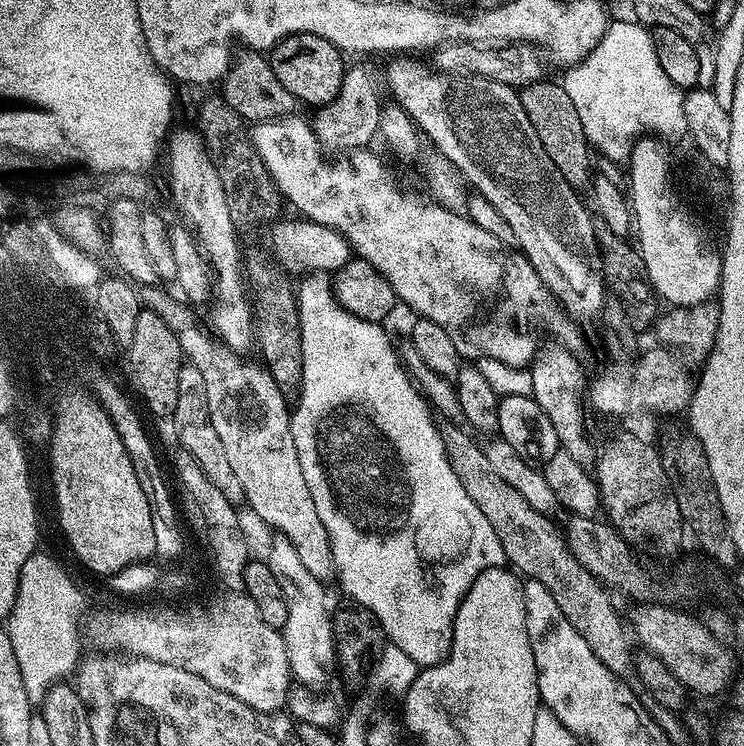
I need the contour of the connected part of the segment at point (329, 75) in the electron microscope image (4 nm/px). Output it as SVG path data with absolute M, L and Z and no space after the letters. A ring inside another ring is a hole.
M299 32L293 36L287 36L277 42L270 52L270 63L274 74L278 74L278 82L294 94L294 98L301 105L323 106L331 102L342 90L342 78L346 71L345 57L339 48L326 42L318 34L306 34Z

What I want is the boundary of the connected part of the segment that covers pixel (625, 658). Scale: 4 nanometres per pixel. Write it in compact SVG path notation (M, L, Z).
M456 422L443 425L442 435L448 460L458 478L462 478L466 492L470 498L474 498L482 514L486 514L490 526L494 526L494 534L498 534L498 542L502 542L505 561L521 577L542 582L542 586L554 594L554 602L558 602L562 614L566 614L566 622L570 622L570 626L574 626L574 630L586 638L586 646L594 650L602 666L618 677L627 677L627 672L631 673L634 668L633 641L625 621L624 624L620 621L612 605L613 597L609 589L596 580L594 574L590 574L590 570L578 562L578 558L574 558L561 529L547 520L549 517L545 513L534 510L534 506L530 506L530 502L526 502L526 498L522 498L514 486L506 486L506 482L502 482L502 478L490 470L490 462L486 462L486 454L479 443L475 444Z

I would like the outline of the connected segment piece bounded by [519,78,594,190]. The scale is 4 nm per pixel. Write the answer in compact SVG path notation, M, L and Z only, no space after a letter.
M541 78L536 83L519 89L520 101L534 126L534 134L538 134L538 138L542 141L546 154L550 154L550 162L554 162L558 174L562 174L562 178L566 178L566 182L570 182L572 188L587 189L594 180L594 171L592 172L594 149L586 138L572 99L566 94L566 90L560 82L548 79Z

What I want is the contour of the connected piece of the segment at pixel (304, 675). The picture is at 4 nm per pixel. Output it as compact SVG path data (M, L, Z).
M276 534L272 548L267 563L286 597L287 622L284 629L281 629L281 636L286 646L288 661L291 663L293 679L313 694L323 693L323 688L332 678L334 664L336 668L338 662L334 616L331 607L328 608L325 590L327 587L323 581L314 578L311 572L306 570L306 566L302 566L298 552L288 538Z

